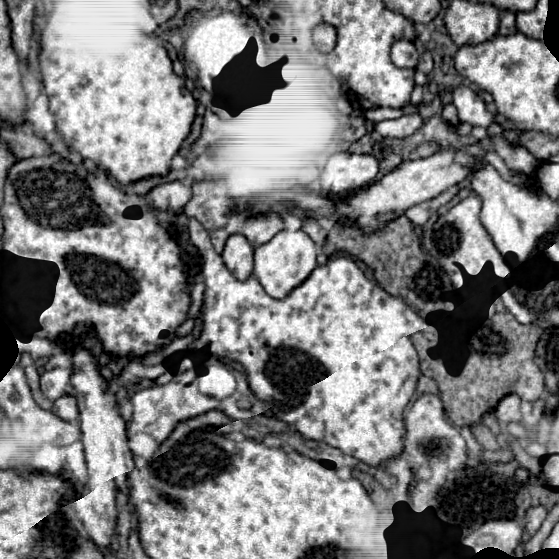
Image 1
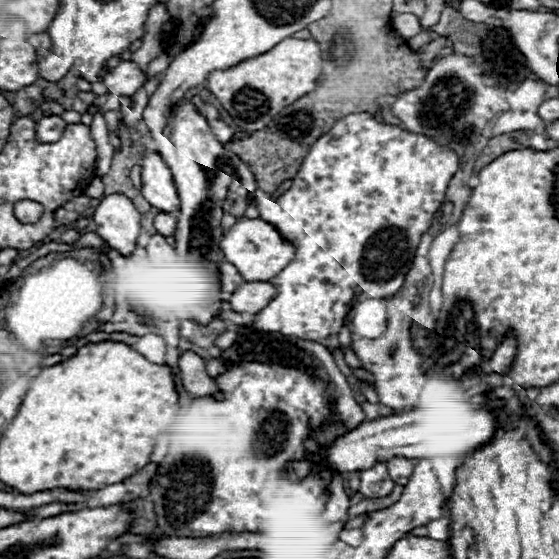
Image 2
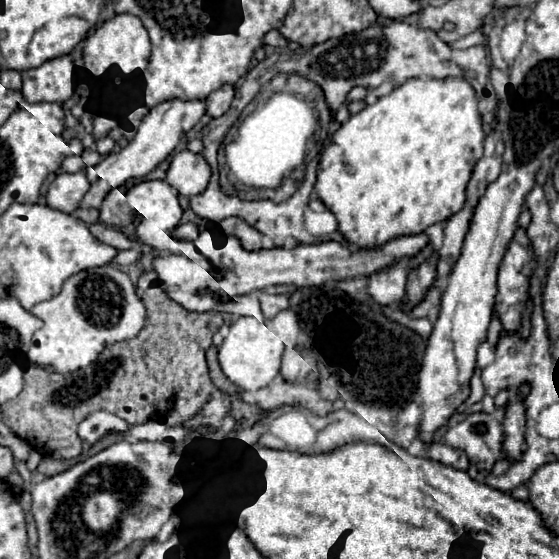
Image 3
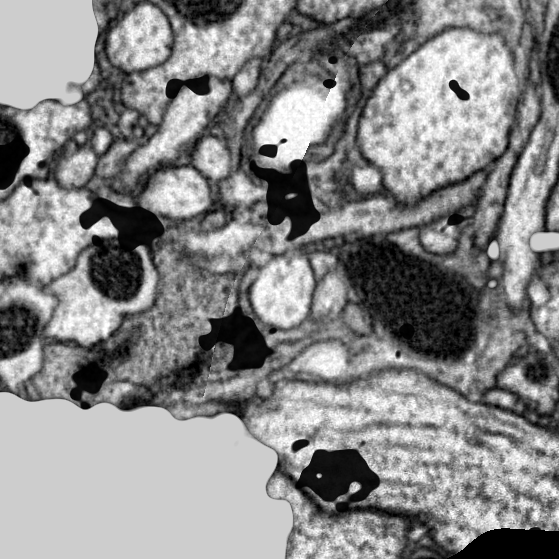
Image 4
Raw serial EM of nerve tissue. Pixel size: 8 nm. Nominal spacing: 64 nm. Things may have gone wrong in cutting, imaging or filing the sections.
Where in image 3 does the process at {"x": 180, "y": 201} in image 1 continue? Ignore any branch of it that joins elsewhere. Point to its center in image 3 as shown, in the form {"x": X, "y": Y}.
{"x": 389, "y": 288}

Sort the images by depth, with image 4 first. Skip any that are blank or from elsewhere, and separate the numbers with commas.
4, 3, 2, 1

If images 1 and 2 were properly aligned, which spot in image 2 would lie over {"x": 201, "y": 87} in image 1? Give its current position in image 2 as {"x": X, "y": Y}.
{"x": 77, "y": 337}

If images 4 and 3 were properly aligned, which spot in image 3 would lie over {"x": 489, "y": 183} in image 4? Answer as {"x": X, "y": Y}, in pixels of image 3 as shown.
{"x": 443, "y": 238}

